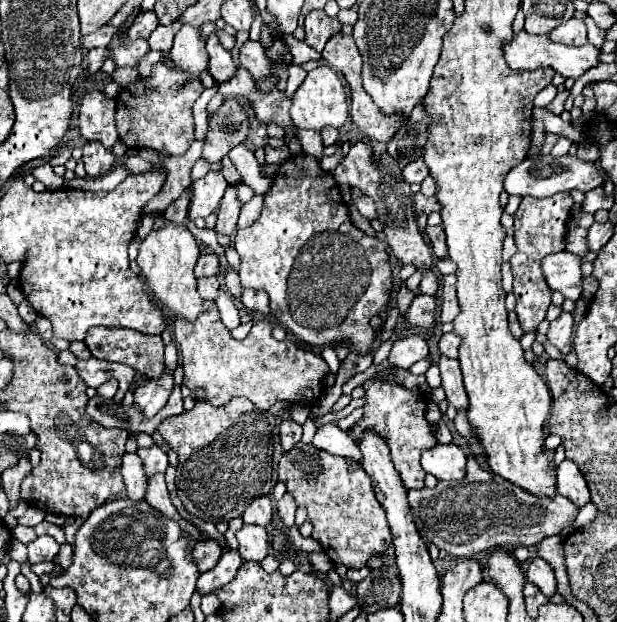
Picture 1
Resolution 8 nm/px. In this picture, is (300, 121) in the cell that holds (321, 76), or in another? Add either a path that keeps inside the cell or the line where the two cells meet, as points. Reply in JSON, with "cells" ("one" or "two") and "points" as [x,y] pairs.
{"cells":"one","points":[[313,120],[302,123]]}

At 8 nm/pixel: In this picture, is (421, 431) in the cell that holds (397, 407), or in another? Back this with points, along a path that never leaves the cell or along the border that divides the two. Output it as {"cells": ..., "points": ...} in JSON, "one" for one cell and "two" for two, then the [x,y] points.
{"cells":"one","points":[[409,419]]}

